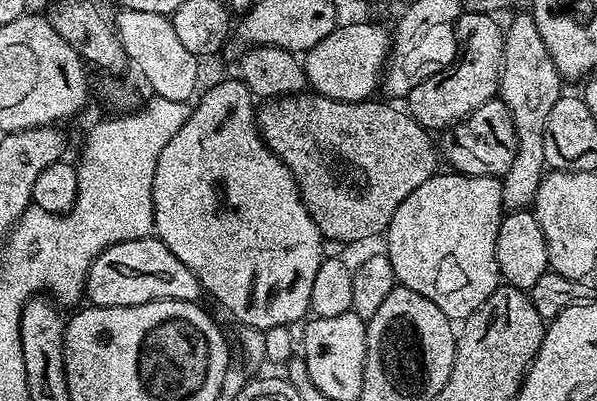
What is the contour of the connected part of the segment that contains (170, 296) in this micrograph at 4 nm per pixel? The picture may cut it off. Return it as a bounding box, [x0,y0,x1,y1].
[84,238,202,306]

